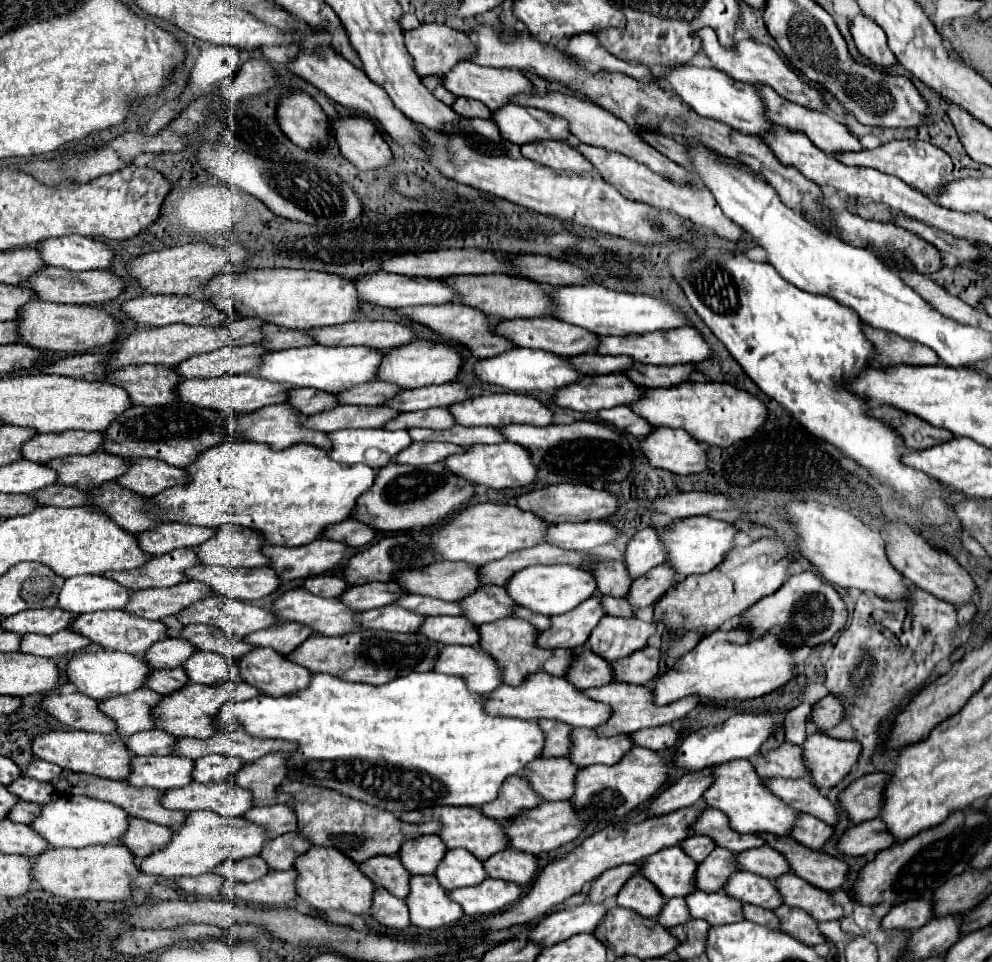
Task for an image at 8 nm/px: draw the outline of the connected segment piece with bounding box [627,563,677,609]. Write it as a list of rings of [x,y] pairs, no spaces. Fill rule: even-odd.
[[[663,563],[663,565],[657,565],[655,569],[651,569],[645,577],[639,577],[633,581],[627,601],[635,609],[641,609],[641,607],[653,605],[663,593],[667,593],[667,589],[671,589],[675,585],[677,585],[677,579],[675,579],[673,567]]]

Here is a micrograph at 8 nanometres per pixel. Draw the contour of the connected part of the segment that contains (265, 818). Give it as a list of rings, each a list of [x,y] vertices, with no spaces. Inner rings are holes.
[[[271,805],[271,807],[253,807],[251,813],[247,813],[249,821],[255,821],[257,825],[263,825],[271,831],[273,837],[299,831],[299,823],[295,817],[295,809],[289,805]]]

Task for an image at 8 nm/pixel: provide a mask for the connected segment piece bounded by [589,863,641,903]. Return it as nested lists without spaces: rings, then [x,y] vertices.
[[[629,863],[629,865],[619,865],[609,871],[605,871],[601,877],[595,879],[589,891],[589,899],[593,903],[603,903],[619,893],[619,889],[627,883],[631,875],[635,875],[641,869],[641,863]]]

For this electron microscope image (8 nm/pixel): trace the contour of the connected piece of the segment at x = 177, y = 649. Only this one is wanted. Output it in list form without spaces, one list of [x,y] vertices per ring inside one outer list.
[[[163,639],[145,653],[145,661],[155,669],[175,669],[183,667],[183,661],[191,657],[191,653],[197,653],[195,645],[183,639]]]

